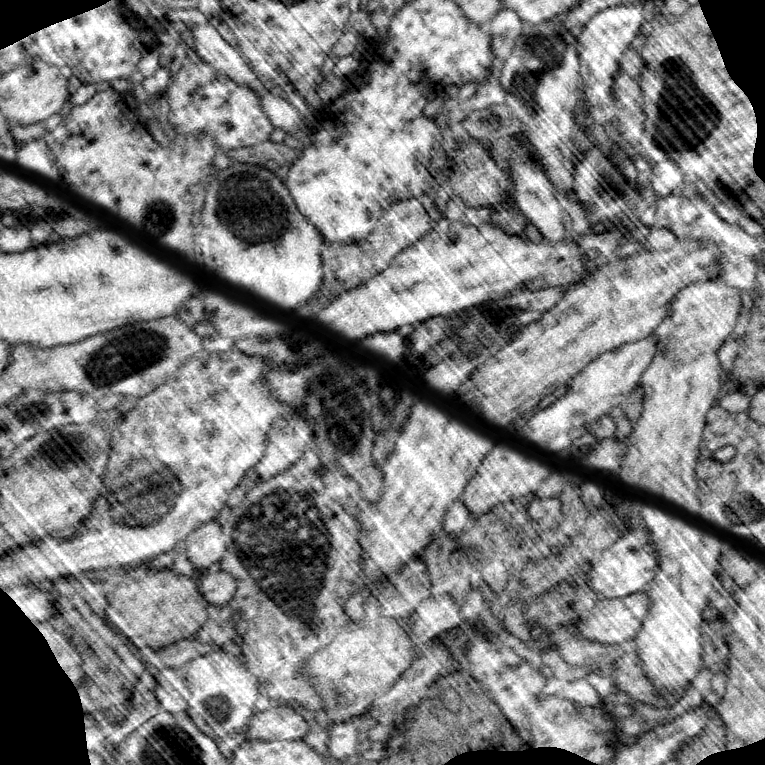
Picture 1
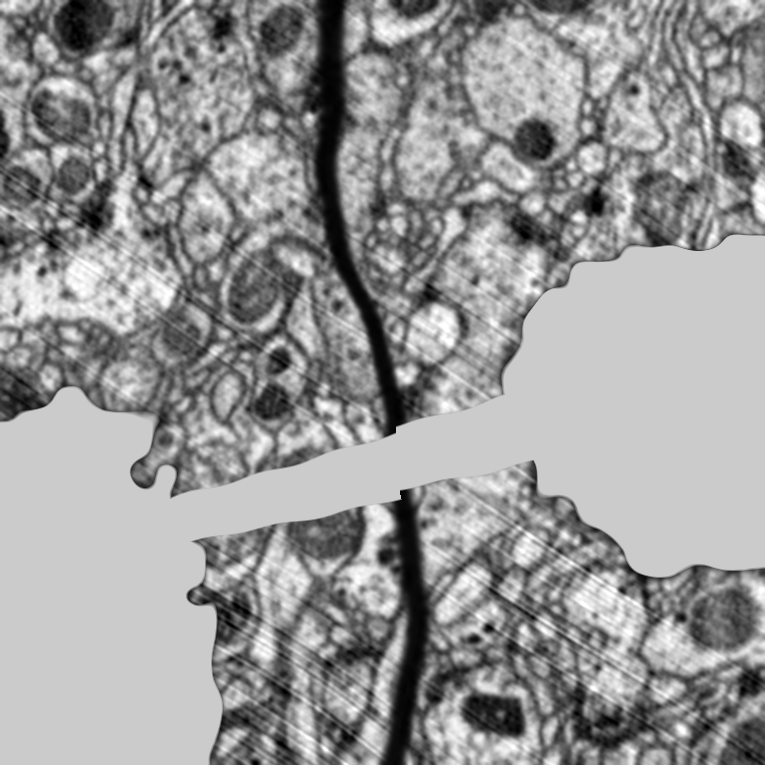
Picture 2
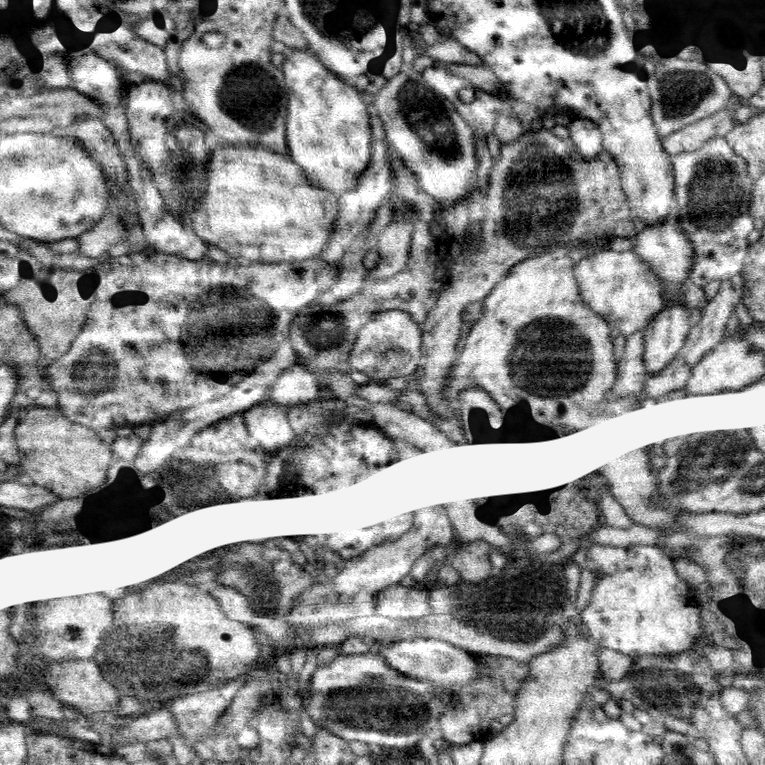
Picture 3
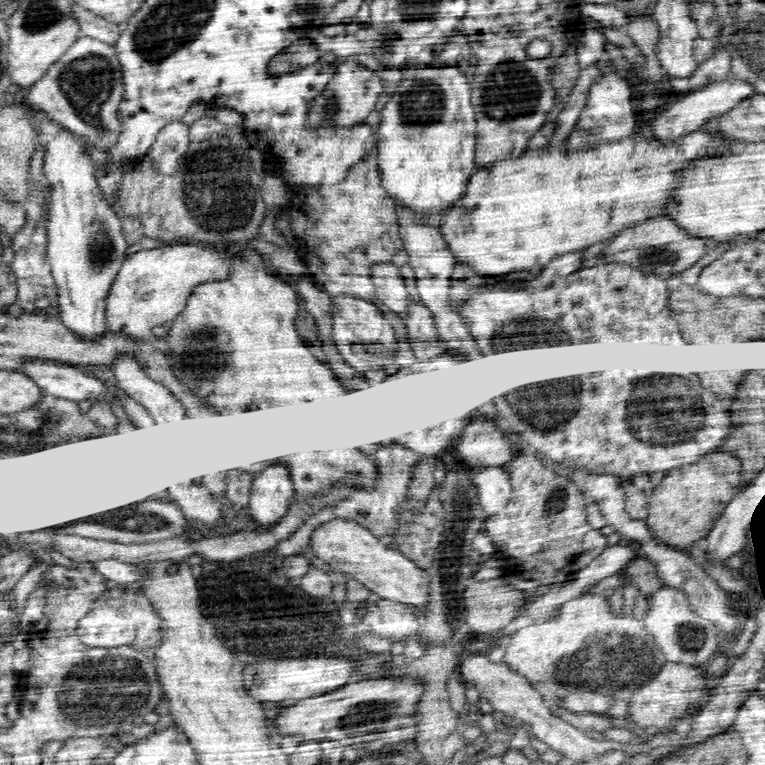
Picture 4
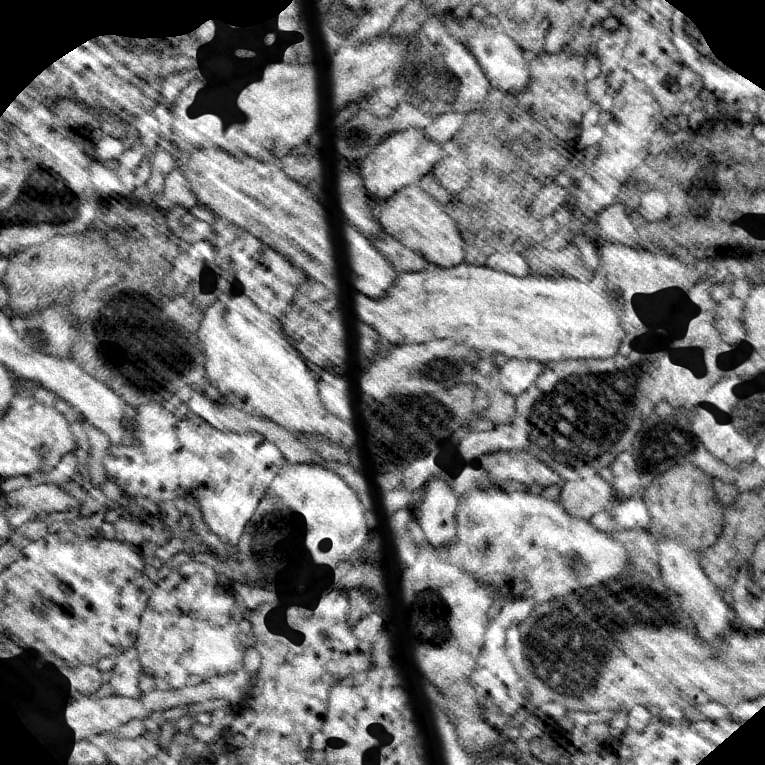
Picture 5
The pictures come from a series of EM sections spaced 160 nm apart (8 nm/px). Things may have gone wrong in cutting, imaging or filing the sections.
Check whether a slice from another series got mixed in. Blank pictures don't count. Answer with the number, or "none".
2

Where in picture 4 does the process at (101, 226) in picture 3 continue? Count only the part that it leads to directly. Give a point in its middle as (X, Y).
(658, 245)

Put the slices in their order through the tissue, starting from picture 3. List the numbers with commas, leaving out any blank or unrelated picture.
3, 4, 1, 5

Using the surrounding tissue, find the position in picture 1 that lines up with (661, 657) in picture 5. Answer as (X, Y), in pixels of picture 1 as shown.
(27, 555)

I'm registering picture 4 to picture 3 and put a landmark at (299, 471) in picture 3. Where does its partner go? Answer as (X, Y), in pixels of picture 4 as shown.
(466, 523)

